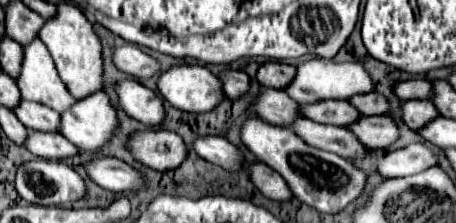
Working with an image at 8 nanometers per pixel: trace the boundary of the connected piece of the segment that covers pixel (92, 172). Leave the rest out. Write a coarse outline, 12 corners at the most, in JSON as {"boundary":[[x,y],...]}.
{"boundary":[[94,158],[86,174],[112,192],[140,188],[138,172],[118,158]]}

